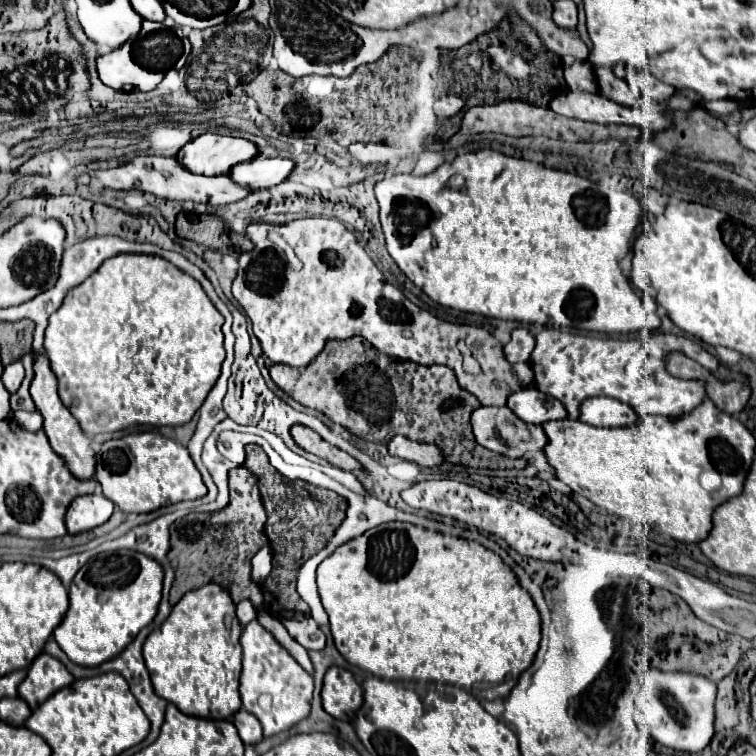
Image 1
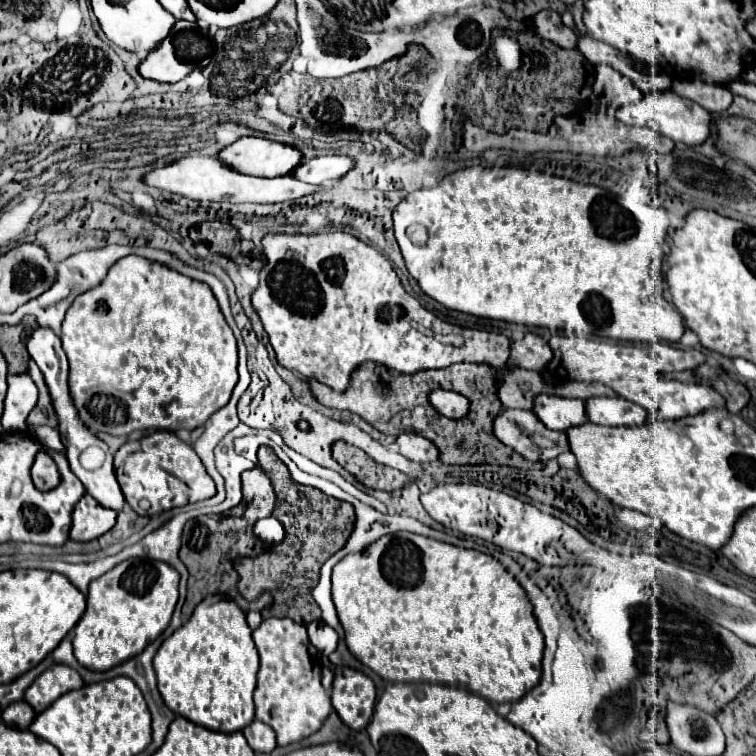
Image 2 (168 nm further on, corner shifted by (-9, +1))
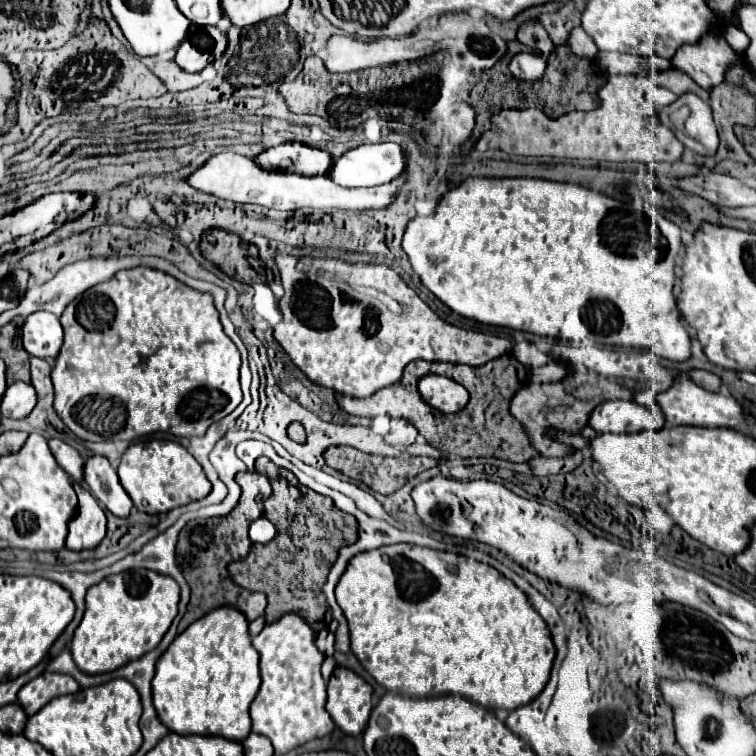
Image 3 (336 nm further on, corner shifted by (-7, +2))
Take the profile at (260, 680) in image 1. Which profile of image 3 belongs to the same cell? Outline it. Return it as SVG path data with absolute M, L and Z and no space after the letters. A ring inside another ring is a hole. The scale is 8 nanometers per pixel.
M285 615L265 625L251 643L261 657L261 689L251 703L251 731L269 737L277 755L331 733L335 723L325 711L327 683L321 675L323 653L315 647L313 629L301 617Z

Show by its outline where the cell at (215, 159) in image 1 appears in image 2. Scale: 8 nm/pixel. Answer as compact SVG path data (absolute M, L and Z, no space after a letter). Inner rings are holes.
M245 136L225 146L219 158L221 162L229 162L233 170L241 170L241 174L273 178L289 174L301 162L301 152L281 142Z

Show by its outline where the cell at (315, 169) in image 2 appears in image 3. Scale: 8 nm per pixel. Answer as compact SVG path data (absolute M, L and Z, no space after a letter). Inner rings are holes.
M385 141L375 145L359 145L343 153L339 159L335 159L329 177L343 187L375 187L395 181L399 175L405 173L405 165L407 165L407 151L399 143Z

